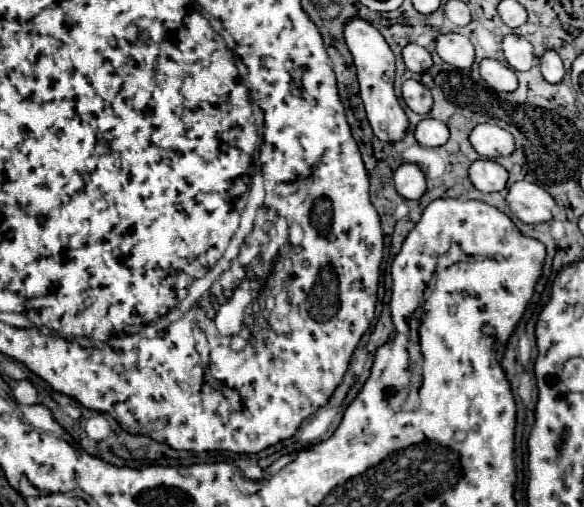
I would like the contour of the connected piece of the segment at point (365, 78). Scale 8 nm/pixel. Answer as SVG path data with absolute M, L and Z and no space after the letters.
M352 18L346 24L344 36L346 36L346 44L354 56L354 64L358 70L358 82L360 82L360 98L366 106L366 114L368 114L368 120L370 120L370 126L372 126L376 138L380 138L382 142L402 140L408 130L408 116L402 110L402 106L394 94L394 74L396 74L394 62L396 62L396 58L394 58L390 46L386 44L382 34L372 24L368 24L360 18Z

